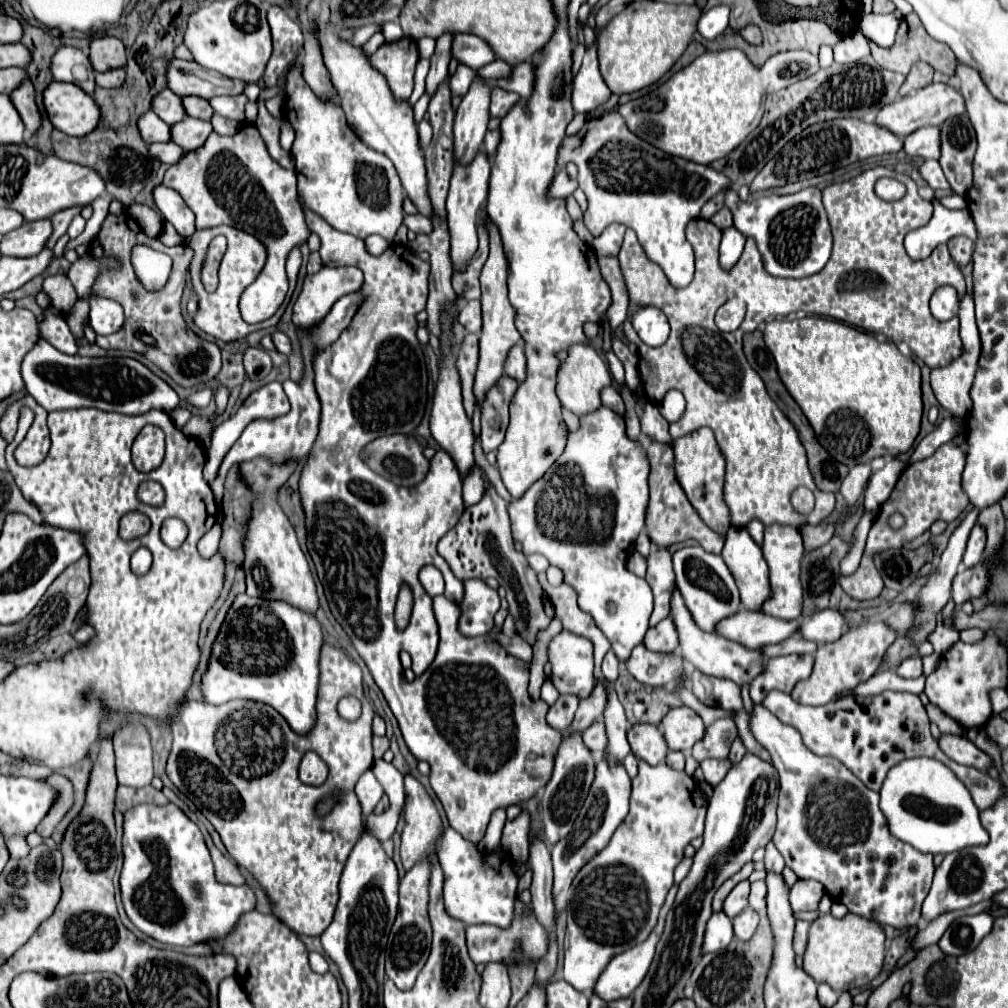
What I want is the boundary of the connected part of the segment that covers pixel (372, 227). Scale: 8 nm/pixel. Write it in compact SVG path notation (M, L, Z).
M300 64L288 72L284 118L294 126L296 140L292 156L296 162L300 202L320 214L332 228L366 238L378 234L394 240L402 224L402 184L394 164L380 152L368 148L348 126L342 108L320 104L300 80Z

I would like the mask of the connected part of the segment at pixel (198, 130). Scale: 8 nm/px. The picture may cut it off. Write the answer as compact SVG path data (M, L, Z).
M190 116L176 122L174 126L170 126L172 142L176 142L186 152L200 148L210 132L212 132L212 126L208 122L198 120L198 118L190 118Z

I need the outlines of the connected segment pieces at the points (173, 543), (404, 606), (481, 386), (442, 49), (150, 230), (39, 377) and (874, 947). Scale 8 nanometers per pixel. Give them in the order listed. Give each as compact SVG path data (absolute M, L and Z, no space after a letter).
M168 518L164 524L162 524L160 530L160 536L162 541L170 548L180 548L184 540L188 535L188 529L186 524L182 520L176 520L176 518Z
M402 586L400 596L398 596L398 604L396 604L396 624L398 624L398 628L404 628L408 624L410 610L412 610L412 592L410 592L408 586Z
M492 222L488 228L490 228L490 256L488 256L488 262L484 264L482 276L480 276L480 284L482 284L482 300L480 300L482 302L482 334L480 334L480 360L478 360L478 370L474 376L474 398L478 404L484 402L486 392L504 374L502 366L504 366L504 360L508 356L508 350L514 344L522 344L522 336L514 326L516 310L508 302L508 290L506 290L508 264L506 264L506 256L502 252L500 232L498 232L498 228L494 228Z
M442 34L442 38L436 40L436 52L432 56L432 66L426 76L426 94L434 96L440 84L448 76L448 40L452 40L452 34Z
M132 204L130 206L130 214L140 222L140 228L148 236L156 238L160 234L160 230L162 230L162 218L158 216L158 212L154 212L154 210L150 210L148 206L142 206L142 204Z
M44 338L36 342L32 352L22 360L22 378L26 392L44 406L48 412L74 410L74 408L98 408L118 414L144 414L148 410L172 412L180 398L178 394L142 362L134 358L82 358L56 350Z
M832 914L818 916L808 930L808 944L804 952L804 972L816 982L826 982L836 992L864 988L872 982L884 962L884 928L864 920L856 914L846 914L844 918L834 918Z

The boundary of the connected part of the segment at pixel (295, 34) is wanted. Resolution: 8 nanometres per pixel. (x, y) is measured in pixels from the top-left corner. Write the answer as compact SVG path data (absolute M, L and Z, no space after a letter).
M272 6L268 10L268 24L272 30L274 52L264 72L266 88L276 86L278 76L290 66L292 60L296 60L302 54L302 44L304 44L298 22L294 22L280 6Z

